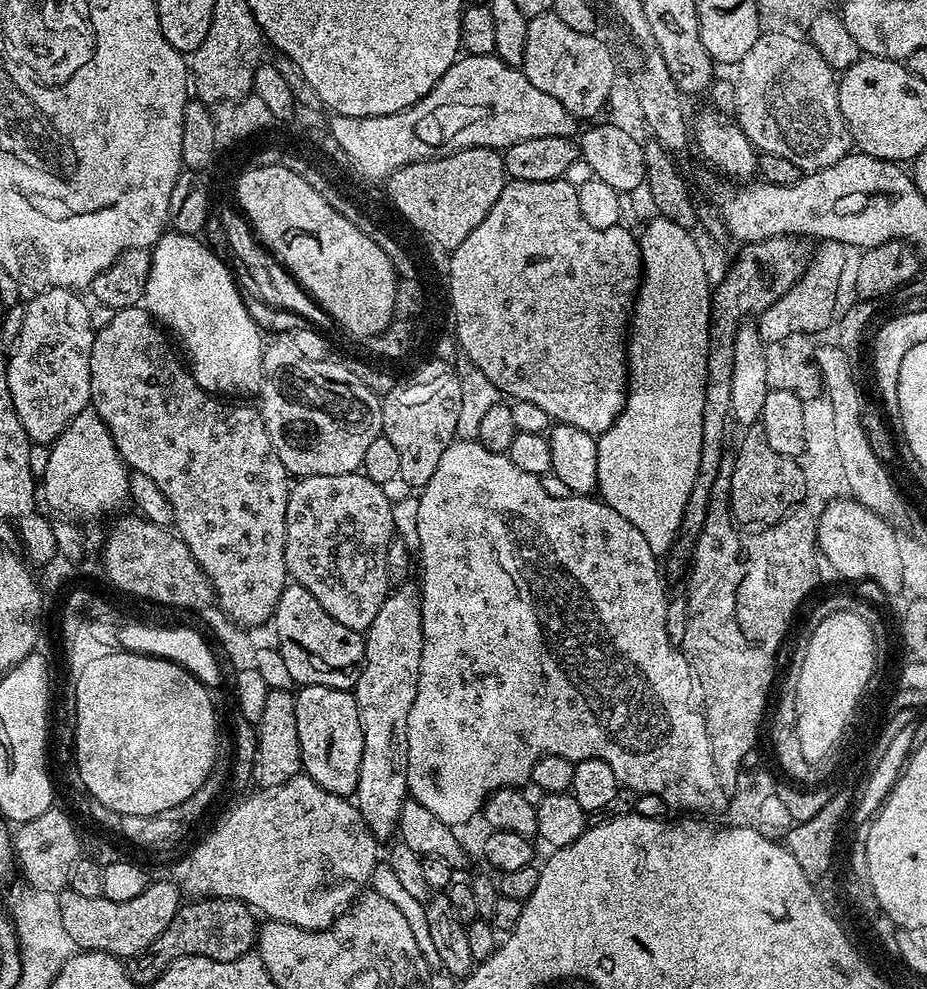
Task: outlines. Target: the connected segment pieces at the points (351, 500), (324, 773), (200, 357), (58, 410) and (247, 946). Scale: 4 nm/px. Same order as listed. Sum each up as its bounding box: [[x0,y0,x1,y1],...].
[[286,472,396,634],[295,684,362,797],[143,230,266,398],[6,288,97,446],[160,898,258,960]]

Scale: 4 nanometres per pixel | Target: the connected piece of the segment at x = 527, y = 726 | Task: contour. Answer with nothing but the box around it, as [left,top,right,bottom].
[406,438,729,826]

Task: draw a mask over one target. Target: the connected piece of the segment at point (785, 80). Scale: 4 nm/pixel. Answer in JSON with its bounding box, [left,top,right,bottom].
[734,31,853,173]

